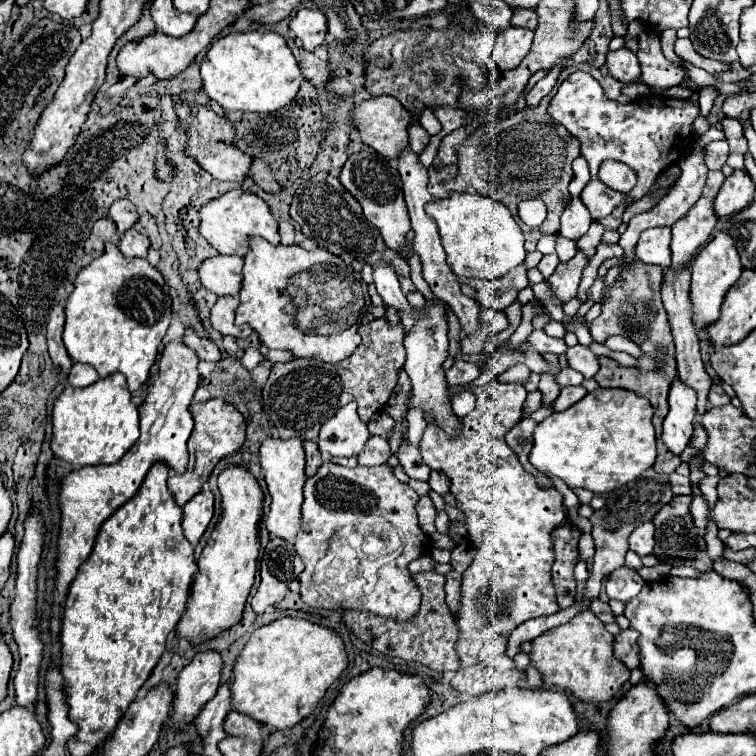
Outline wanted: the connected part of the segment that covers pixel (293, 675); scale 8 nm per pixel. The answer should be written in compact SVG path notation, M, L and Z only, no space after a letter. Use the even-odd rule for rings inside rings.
M279 618L257 628L237 656L231 676L231 704L257 722L271 724L277 730L291 728L315 710L347 664L349 656L339 632L305 618Z

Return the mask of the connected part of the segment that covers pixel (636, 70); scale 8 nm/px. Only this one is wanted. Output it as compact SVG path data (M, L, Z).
M621 48L617 52L609 52L607 54L607 68L609 68L609 74L615 80L623 82L623 84L635 82L641 76L639 60L629 48Z

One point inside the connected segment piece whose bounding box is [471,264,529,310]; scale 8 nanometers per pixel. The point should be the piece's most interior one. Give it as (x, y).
(498, 294)

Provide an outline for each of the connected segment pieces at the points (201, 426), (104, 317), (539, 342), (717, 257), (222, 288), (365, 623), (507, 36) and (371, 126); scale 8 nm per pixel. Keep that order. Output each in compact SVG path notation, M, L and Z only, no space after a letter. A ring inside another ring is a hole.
M211 398L201 404L191 404L191 416L195 420L195 430L189 438L189 452L191 452L191 462L185 474L181 476L171 476L169 478L169 490L175 496L175 502L183 506L187 500L191 500L197 492L201 492L203 484L207 482L209 474L213 472L215 464L221 460L221 456L231 452L237 452L245 440L245 420L243 416L235 410L233 404L221 400L221 398Z
M107 242L103 256L95 258L89 266L85 266L77 274L75 288L67 298L65 314L67 320L65 320L63 342L69 356L75 362L87 362L95 366L101 378L115 372L125 374L131 392L135 392L149 380L149 370L157 360L159 344L171 324L171 308L169 308L169 296L163 294L161 272L155 266L151 266L145 258L125 258L115 244Z
M533 330L531 336L529 336L527 340L535 346L535 350L537 350L539 354L547 354L547 352L563 354L563 352L567 352L567 344L565 344L565 340L547 336L545 330Z
M717 232L715 238L697 254L691 266L691 302L693 302L693 324L697 330L715 322L719 316L719 308L729 286L739 278L743 266L735 248L735 240L727 232Z
M217 254L213 258L203 260L197 272L201 284L217 296L237 296L241 288L241 268L241 256Z
M421 572L415 574L415 580L423 592L423 602L417 618L401 624L395 620L385 620L371 612L359 612L351 610L343 614L343 622L353 630L353 634L375 648L377 652L385 656L399 656L403 660L421 662L437 672L457 670L459 668L459 652L457 652L457 638L459 638L459 626L453 620L453 614L445 602L445 576L439 572Z
M511 26L505 32L499 32L495 40L495 50L493 50L499 70L501 72L515 70L531 50L531 42L533 42L533 30L527 30L527 28Z
M391 96L367 98L361 104L355 104L353 124L359 128L363 142L369 144L375 152L379 152L385 158L397 158L405 148L409 148L409 132L407 130L411 124L411 114L401 106L399 100L393 100Z

